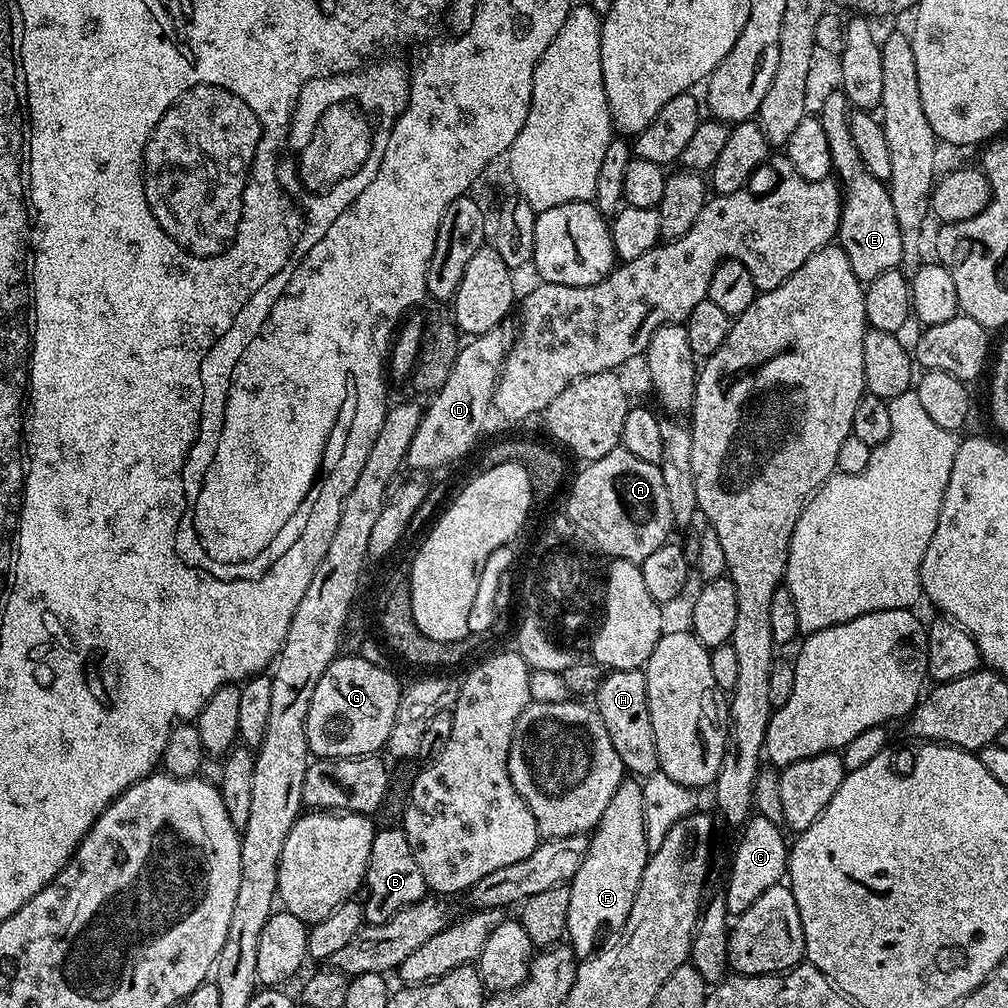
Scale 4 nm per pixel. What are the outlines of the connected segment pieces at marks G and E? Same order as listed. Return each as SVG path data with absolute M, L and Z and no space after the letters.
M364 654L359 655L337 655L332 661L332 665L318 678L318 686L314 686L314 698L310 698L310 710L306 714L306 738L308 739L308 750L313 757L321 760L345 760L351 756L370 756L379 753L385 747L390 738L390 726L394 726L394 714L398 714L398 702L402 691L402 684L396 681L396 676L392 672L387 672L380 664L375 664L372 660L367 660Z
M835 90L820 104L818 115L830 154L835 158L834 172L842 185L840 205L840 231L838 246L850 258L854 274L867 282L886 274L886 270L900 268L902 264L902 234L898 230L898 218L894 218L894 202L890 202L887 183L866 170L862 158L858 158L858 146L850 134L850 105L843 91Z

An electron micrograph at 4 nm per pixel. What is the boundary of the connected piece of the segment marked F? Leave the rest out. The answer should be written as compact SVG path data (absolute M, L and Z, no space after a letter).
M626 778L618 790L614 790L610 806L606 806L591 833L582 866L578 866L578 874L574 874L567 885L570 914L566 914L566 940L577 957L587 958L597 951L603 928L619 930L624 927L626 918L630 918L649 855L644 828L643 783L636 778Z

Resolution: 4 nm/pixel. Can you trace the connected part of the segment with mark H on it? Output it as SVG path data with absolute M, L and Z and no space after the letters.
M641 669L609 671L597 686L594 707L606 726L606 734L610 734L610 742L614 742L614 750L618 750L618 758L622 758L625 773L647 778L660 771L654 726L650 722L646 678Z

